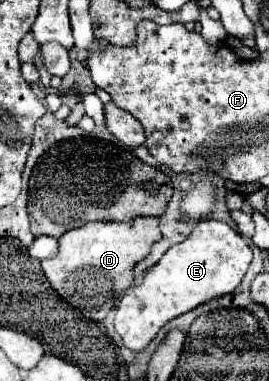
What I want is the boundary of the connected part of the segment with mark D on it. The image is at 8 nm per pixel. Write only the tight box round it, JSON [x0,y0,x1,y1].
[42,218,162,320]

